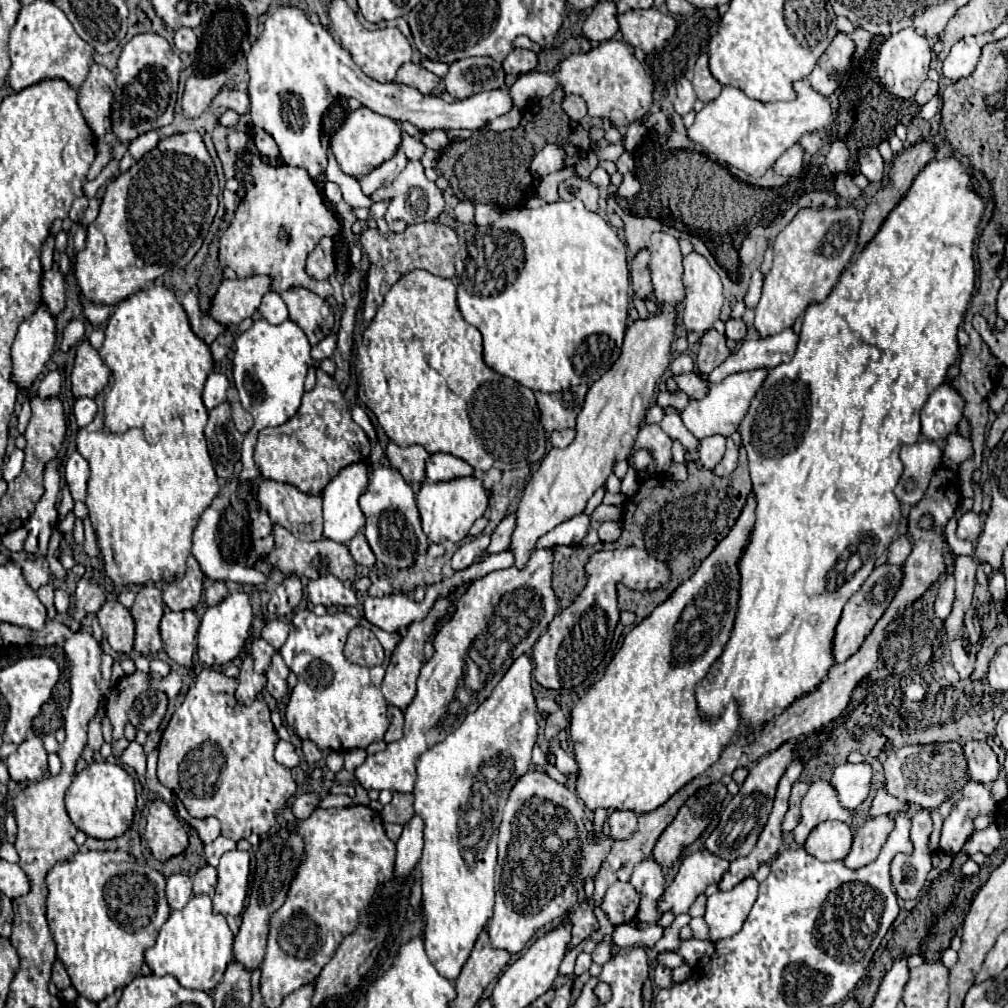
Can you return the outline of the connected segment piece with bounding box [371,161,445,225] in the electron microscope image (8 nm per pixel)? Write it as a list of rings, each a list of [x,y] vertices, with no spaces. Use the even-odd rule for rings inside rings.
[[[409,161],[407,167],[401,171],[401,175],[399,175],[391,185],[379,187],[379,189],[371,195],[371,201],[375,201],[375,203],[387,201],[389,205],[387,205],[387,215],[385,215],[385,219],[387,219],[389,223],[391,223],[391,221],[397,221],[397,219],[403,219],[407,225],[423,223],[423,221],[435,221],[435,219],[441,215],[441,211],[445,209],[443,195],[441,195],[439,187],[425,177],[421,161]]]

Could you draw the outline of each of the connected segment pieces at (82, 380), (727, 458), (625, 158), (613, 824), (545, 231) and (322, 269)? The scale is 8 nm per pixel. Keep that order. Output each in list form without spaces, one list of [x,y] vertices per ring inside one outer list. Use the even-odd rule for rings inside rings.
[[[81,341],[77,347],[73,371],[71,371],[71,389],[75,397],[95,397],[105,389],[109,381],[109,369],[101,361],[99,353],[89,345],[89,341]]]
[[[729,437],[729,439],[727,439],[727,451],[725,451],[725,455],[723,455],[721,463],[713,469],[713,473],[717,473],[719,477],[731,475],[731,473],[735,471],[735,467],[737,467],[737,457],[739,457],[739,451],[737,451],[735,443],[733,443],[733,441],[731,441],[731,437]]]
[[[625,151],[616,162],[616,166],[617,171],[622,175],[628,172],[633,172],[635,168],[633,156],[629,152]]]
[[[613,811],[607,819],[609,825],[609,837],[613,841],[629,839],[637,831],[637,815],[629,811]]]
[[[579,199],[545,203],[543,207],[537,207],[537,209],[509,209],[509,211],[503,211],[501,217],[493,225],[475,227],[473,231],[469,231],[469,239],[465,239],[459,253],[455,255],[455,267],[457,267],[457,279],[459,279],[457,303],[459,303],[459,311],[461,311],[463,319],[469,325],[477,327],[483,335],[483,359],[485,359],[487,367],[493,369],[499,375],[511,377],[513,381],[517,381],[517,383],[521,383],[521,385],[525,385],[533,391],[541,391],[541,393],[563,391],[563,389],[569,389],[569,387],[579,385],[579,383],[587,383],[587,385],[595,383],[605,371],[611,369],[611,365],[621,355],[621,345],[623,345],[623,337],[625,337],[625,329],[627,329],[631,292],[627,255],[625,253],[627,253],[625,243],[617,237],[613,227],[601,215],[597,215],[593,211],[587,211]],[[591,335],[607,337],[605,345],[595,345],[595,347],[585,345]]]
[[[323,237],[307,257],[307,275],[311,279],[329,279],[333,271],[335,271],[333,241],[329,237]]]

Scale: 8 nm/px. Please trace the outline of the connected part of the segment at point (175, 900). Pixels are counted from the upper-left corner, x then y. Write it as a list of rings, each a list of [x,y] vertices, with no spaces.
[[[177,873],[167,879],[167,901],[171,909],[185,907],[185,901],[189,901],[189,897],[193,895],[191,885],[193,885],[193,879],[185,873]]]

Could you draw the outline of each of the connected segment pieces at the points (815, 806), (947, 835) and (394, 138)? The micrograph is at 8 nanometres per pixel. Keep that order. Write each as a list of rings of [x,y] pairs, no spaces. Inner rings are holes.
[[[819,779],[819,781],[811,783],[807,795],[803,797],[801,823],[797,825],[797,829],[793,829],[795,841],[799,845],[803,845],[809,831],[813,827],[817,827],[821,821],[827,821],[827,819],[847,821],[849,817],[851,817],[851,811],[839,803],[835,787],[829,781]]]
[[[969,781],[963,787],[963,799],[955,803],[951,815],[943,823],[941,837],[939,837],[939,849],[949,855],[957,855],[965,839],[973,833],[971,821],[977,815],[995,813],[995,807],[997,803],[991,797],[989,787]]]
[[[361,107],[361,109],[351,111],[345,117],[343,125],[335,131],[335,135],[331,137],[331,151],[339,167],[343,169],[343,173],[351,177],[361,177],[373,171],[375,167],[379,167],[383,161],[391,159],[399,143],[401,143],[401,133],[399,133],[399,125],[393,119],[377,115],[367,107]]]

